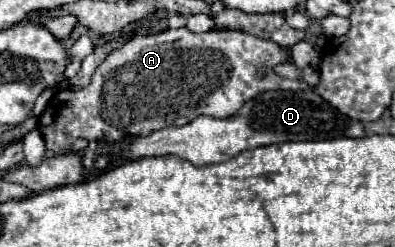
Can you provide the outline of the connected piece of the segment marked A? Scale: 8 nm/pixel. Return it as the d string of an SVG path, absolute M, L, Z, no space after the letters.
M181 27L181 29L167 29L157 35L135 35L131 41L125 41L119 49L107 55L107 59L95 69L95 75L85 89L57 91L55 97L49 101L49 105L57 105L57 99L67 99L67 103L59 109L59 113L55 111L55 115L45 109L45 113L39 117L39 131L43 133L45 145L49 151L65 153L69 151L71 143L77 137L87 139L87 141L117 143L117 141L123 141L127 135L145 137L151 131L157 131L163 127L187 125L191 119L199 115L231 117L233 113L241 109L245 101L269 89L283 89L283 91L309 89L305 81L291 81L291 79L279 77L273 71L273 65L287 61L287 59L289 59L287 53L273 41L259 39L255 35L249 35L243 31L231 31L231 29L211 29L207 33L191 33L187 27Z

